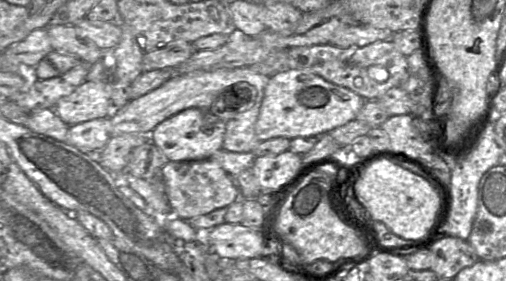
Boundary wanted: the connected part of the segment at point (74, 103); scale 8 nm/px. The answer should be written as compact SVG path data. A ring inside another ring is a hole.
M92 66L89 78L72 93L62 97L55 105L54 110L68 126L109 117L112 113L111 98L105 82L95 77L95 66Z

